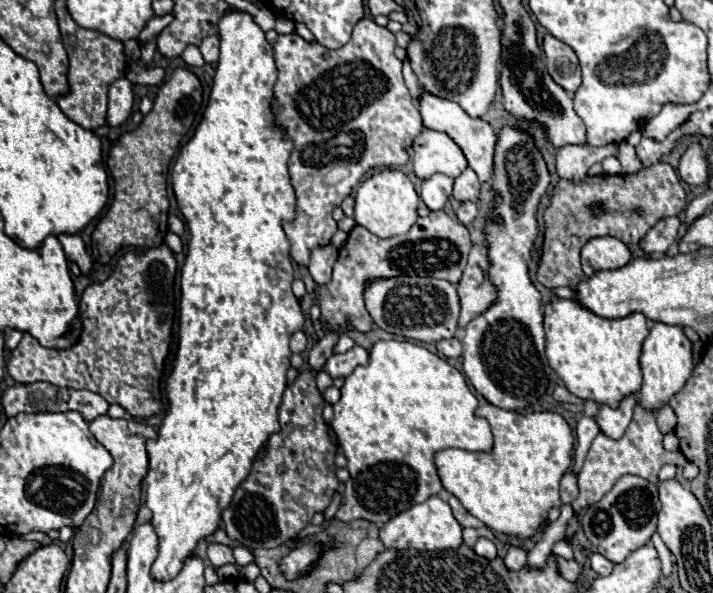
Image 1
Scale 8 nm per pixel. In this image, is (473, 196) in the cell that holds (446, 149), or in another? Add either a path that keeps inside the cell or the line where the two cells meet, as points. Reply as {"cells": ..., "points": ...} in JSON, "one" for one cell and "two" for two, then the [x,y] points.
{"cells":"two","points":[[454,179],[457,178],[457,176],[460,176],[468,167]]}

